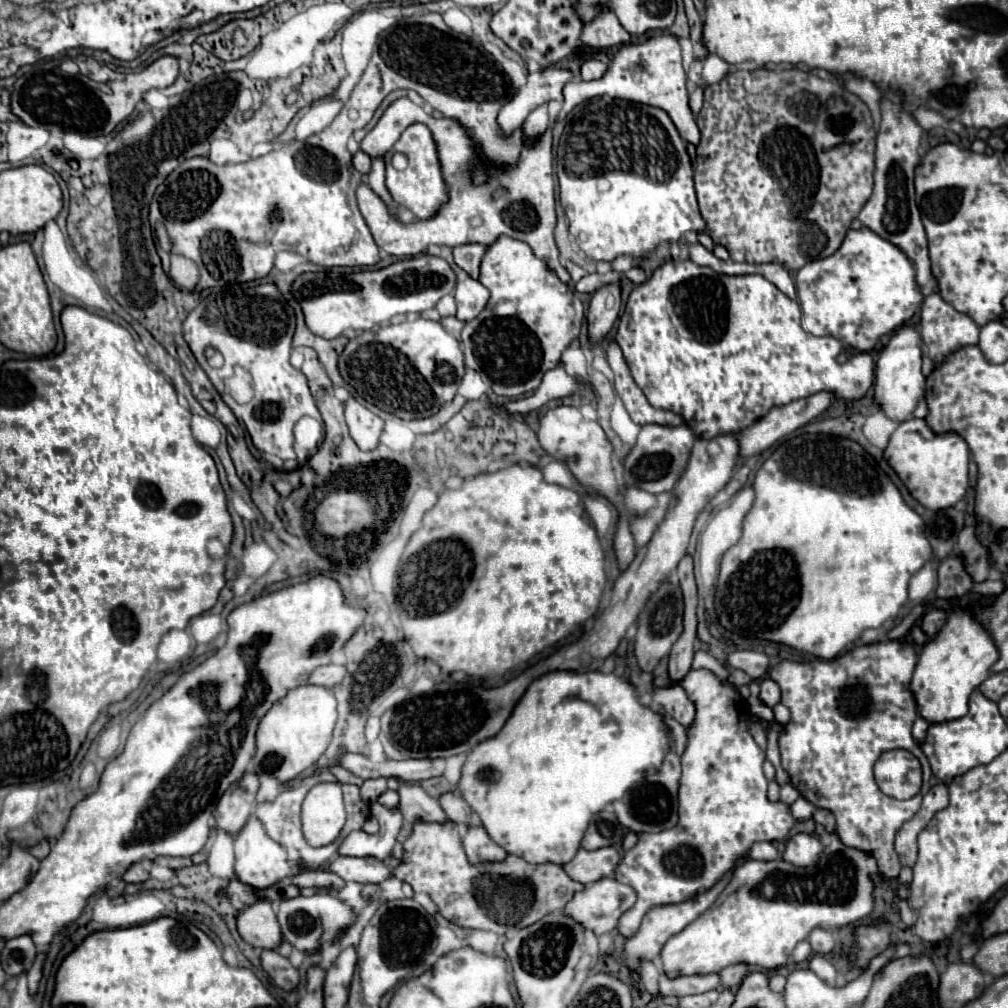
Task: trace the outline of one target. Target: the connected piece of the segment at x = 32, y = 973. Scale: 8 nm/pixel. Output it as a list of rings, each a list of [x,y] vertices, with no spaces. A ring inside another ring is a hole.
[[[46,952],[40,953],[27,973],[28,989],[32,995],[34,995],[38,990],[38,986],[42,978],[42,967],[46,956]]]

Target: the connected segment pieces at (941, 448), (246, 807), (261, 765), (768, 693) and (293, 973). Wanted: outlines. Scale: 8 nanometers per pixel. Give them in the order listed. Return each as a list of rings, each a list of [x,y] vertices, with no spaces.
[[[911,418],[897,426],[893,432],[889,446],[885,448],[885,460],[897,472],[897,476],[907,486],[909,494],[931,510],[943,510],[955,506],[967,492],[967,464],[969,464],[969,448],[967,442],[953,432],[935,434],[925,420]]]
[[[247,772],[239,782],[235,782],[217,802],[215,820],[217,830],[227,832],[229,836],[237,836],[245,826],[249,814],[255,808],[255,794],[259,788],[259,780],[253,772]]]
[[[303,684],[277,700],[257,726],[257,752],[251,760],[251,770],[257,774],[273,774],[281,784],[287,784],[307,768],[315,766],[331,740],[337,722],[335,708],[337,702],[333,692],[329,688],[311,684]]]
[[[771,678],[761,680],[759,694],[761,701],[766,705],[771,706],[771,708],[773,708],[775,704],[779,704],[779,698],[781,698],[779,686],[777,686]]]
[[[263,950],[261,964],[263,964],[263,970],[271,976],[271,980],[279,988],[283,988],[287,992],[291,992],[291,990],[297,988],[297,984],[299,984],[299,972],[277,950]]]

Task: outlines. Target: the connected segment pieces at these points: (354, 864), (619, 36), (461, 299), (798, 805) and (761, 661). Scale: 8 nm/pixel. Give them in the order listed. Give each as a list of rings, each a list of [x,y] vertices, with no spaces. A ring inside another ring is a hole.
[[[339,856],[331,866],[327,866],[327,870],[337,872],[343,880],[355,880],[363,884],[381,884],[393,876],[393,870],[381,860],[351,856]]]
[[[603,10],[585,26],[581,34],[583,46],[591,48],[611,48],[611,46],[621,46],[629,44],[631,34],[619,24],[617,16],[613,10]]]
[[[467,276],[465,280],[457,282],[455,300],[457,300],[457,318],[463,322],[469,322],[489,302],[489,290],[479,280],[473,280],[471,276]]]
[[[799,798],[795,804],[791,804],[791,812],[793,812],[793,818],[795,818],[797,822],[809,820],[809,818],[813,816],[813,810],[815,810],[815,806],[809,804],[805,798]]]
[[[739,650],[729,654],[727,664],[747,672],[753,680],[765,678],[769,672],[769,658],[763,652],[753,652],[753,650]]]

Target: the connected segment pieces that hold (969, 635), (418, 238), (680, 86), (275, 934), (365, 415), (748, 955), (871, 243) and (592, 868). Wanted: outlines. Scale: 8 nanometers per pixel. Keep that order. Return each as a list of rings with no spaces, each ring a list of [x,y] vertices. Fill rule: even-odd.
[[[967,608],[953,610],[941,632],[925,644],[911,678],[911,690],[921,716],[931,724],[965,716],[969,694],[989,678],[991,666],[997,660],[999,650],[975,614],[971,614]]]
[[[397,98],[379,118],[377,126],[363,138],[361,150],[367,152],[371,158],[383,156],[401,136],[401,132],[413,124],[425,124],[433,132],[433,138],[437,142],[437,150],[443,158],[443,154],[449,154],[449,162],[441,164],[443,174],[449,186],[449,202],[439,210],[439,214],[425,222],[413,222],[403,224],[399,220],[393,220],[387,212],[385,202],[375,196],[375,192],[361,184],[357,188],[357,202],[359,210],[371,228],[371,234],[377,242],[377,246],[389,254],[395,256],[415,256],[419,252],[425,252],[429,244],[439,246],[461,246],[461,244],[485,244],[491,246],[501,234],[527,242],[533,248],[533,254],[549,264],[549,268],[563,280],[569,282],[569,272],[559,264],[559,250],[553,240],[555,230],[555,182],[553,182],[553,138],[551,128],[547,128],[537,140],[523,146],[523,152],[515,166],[501,166],[489,168],[489,182],[485,184],[473,184],[473,170],[485,162],[485,158],[479,152],[479,146],[471,138],[469,130],[455,118],[433,118],[427,114],[421,106],[413,104],[409,98]],[[497,188],[505,188],[503,196],[493,196]],[[473,218],[481,220],[481,226],[473,228],[469,222]]]
[[[669,34],[653,36],[643,44],[621,46],[613,58],[609,72],[603,78],[593,80],[593,82],[583,82],[583,80],[569,82],[563,88],[565,104],[563,104],[563,110],[559,112],[559,120],[563,120],[577,104],[581,104],[589,98],[607,94],[613,98],[633,100],[633,102],[641,102],[641,104],[649,104],[649,106],[657,106],[657,108],[665,110],[671,116],[671,120],[675,122],[679,134],[687,142],[699,144],[699,128],[689,107],[688,91],[683,91],[687,81],[674,81],[673,79],[673,74],[677,76],[677,63],[681,63],[680,45],[677,38],[669,36]]]
[[[269,900],[247,906],[237,918],[237,930],[241,938],[255,948],[277,948],[283,940],[277,914]]]
[[[349,398],[345,404],[345,420],[355,444],[367,452],[379,444],[379,436],[383,432],[383,420],[373,414],[369,408],[361,406],[355,398]]]
[[[831,834],[831,844],[825,846],[819,864],[811,868],[795,868],[793,864],[781,858],[773,862],[747,860],[745,864],[735,868],[731,882],[719,894],[715,906],[709,912],[703,912],[693,924],[689,924],[685,930],[681,930],[679,934],[671,936],[665,942],[661,950],[663,972],[669,978],[673,978],[673,976],[721,972],[725,966],[739,964],[739,962],[745,962],[749,966],[759,966],[759,968],[783,966],[787,964],[797,942],[805,940],[815,926],[841,928],[871,914],[873,882],[869,874],[873,874],[875,868],[877,864],[873,856],[841,844],[837,834]]]
[[[865,226],[849,230],[835,254],[805,264],[795,276],[795,288],[805,332],[837,336],[857,352],[871,352],[881,336],[905,326],[923,304],[913,262]]]
[[[611,846],[591,852],[579,848],[577,856],[569,864],[563,864],[563,868],[573,880],[581,884],[591,884],[605,876],[613,876],[617,864],[619,864],[619,854]]]

